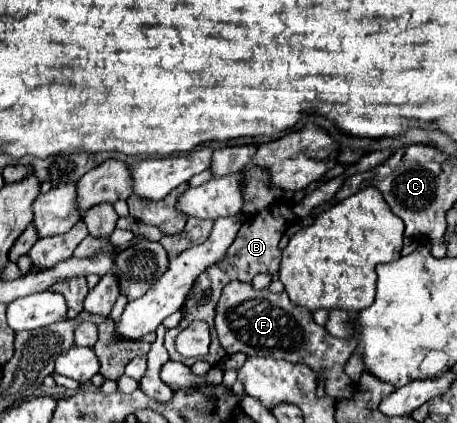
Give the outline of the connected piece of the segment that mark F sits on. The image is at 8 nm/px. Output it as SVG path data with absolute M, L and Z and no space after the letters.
M230 282L222 288L222 296L216 304L214 326L226 354L244 352L246 356L272 356L288 362L304 362L318 376L326 378L328 396L332 398L350 396L350 388L354 384L344 374L344 364L356 350L358 340L334 338L332 334L328 334L324 326L318 326L314 322L310 310L292 304L286 292L272 294L268 290L256 290L250 284Z

